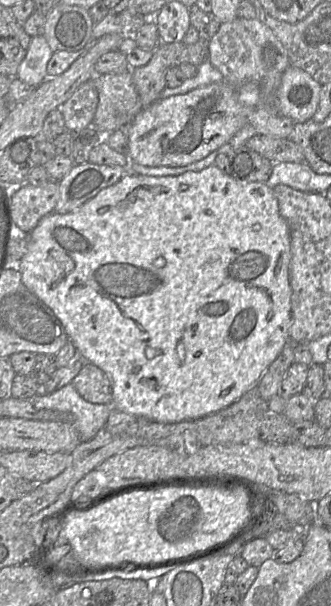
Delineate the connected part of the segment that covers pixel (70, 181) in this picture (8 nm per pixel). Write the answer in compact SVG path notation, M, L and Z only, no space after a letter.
M91 162L75 165L59 180L59 199L54 208L58 214L75 211L99 191L117 183L127 168L98 165Z

